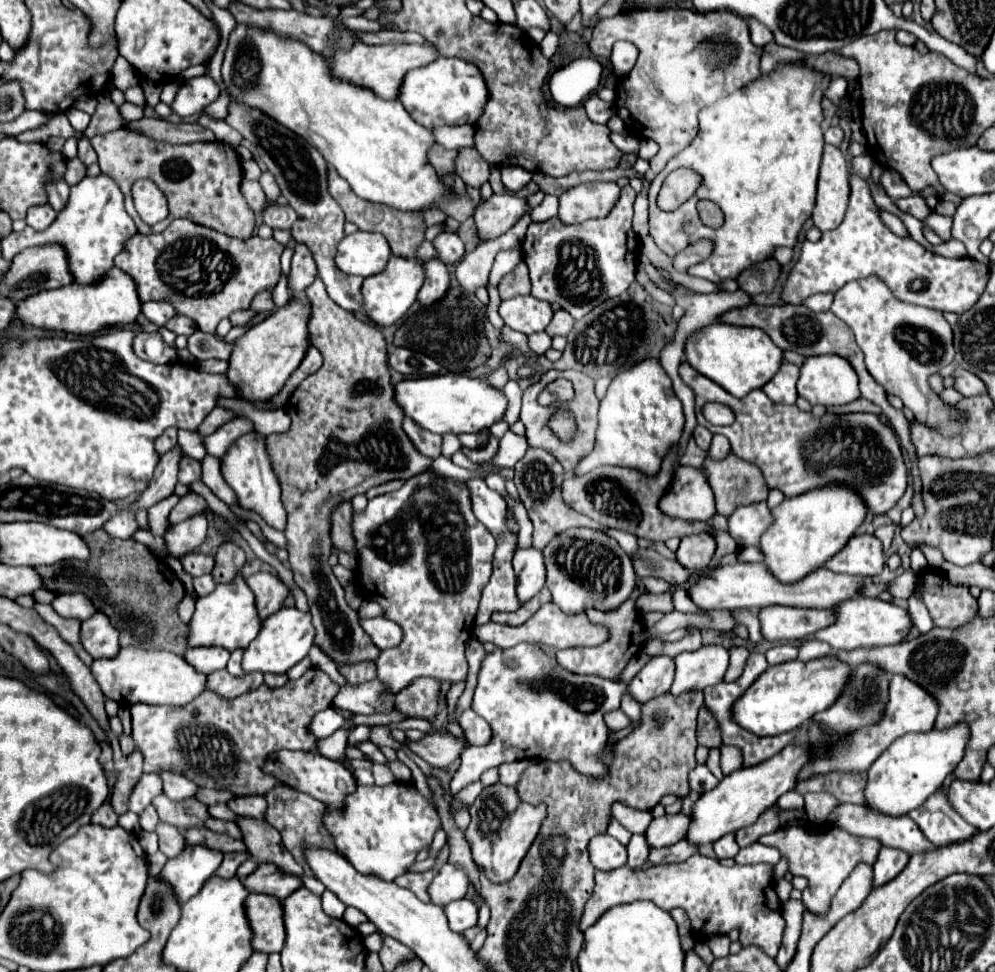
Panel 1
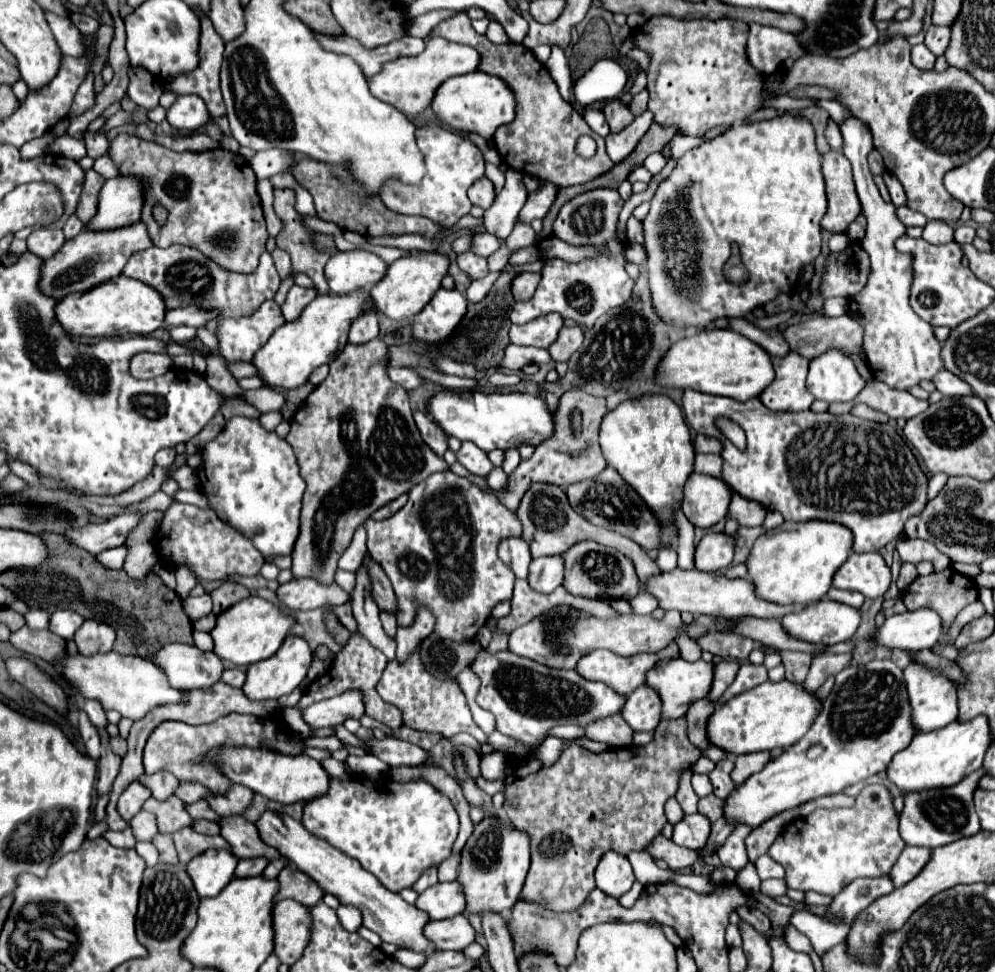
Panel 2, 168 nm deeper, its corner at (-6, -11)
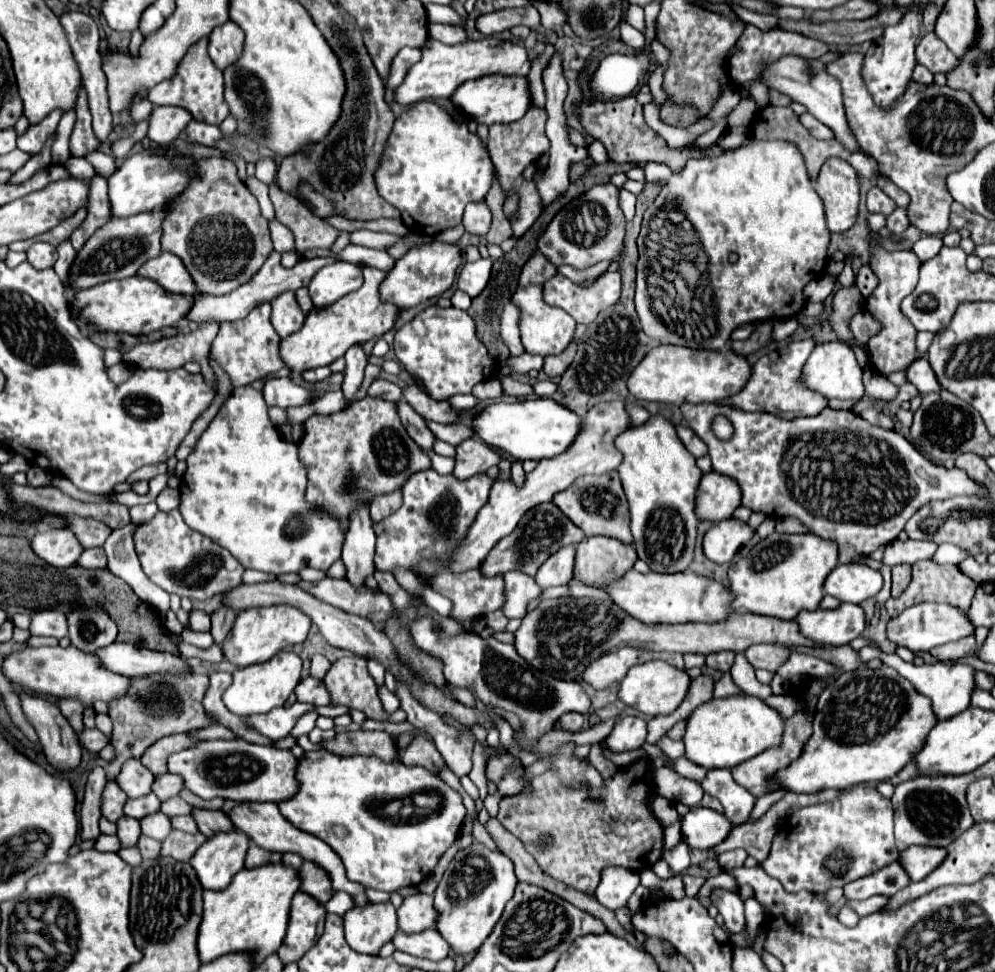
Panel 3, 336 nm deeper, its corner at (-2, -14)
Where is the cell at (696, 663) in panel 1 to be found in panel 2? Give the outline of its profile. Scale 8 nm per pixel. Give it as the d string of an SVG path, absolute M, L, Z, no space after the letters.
M672 659L670 663L666 663L664 667L656 667L652 671L648 671L646 675L646 683L650 687L656 687L656 691L662 697L662 717L666 719L676 719L686 715L688 707L698 701L708 697L710 689L712 689L712 677L714 677L714 663L706 663L706 661L684 661L684 659Z

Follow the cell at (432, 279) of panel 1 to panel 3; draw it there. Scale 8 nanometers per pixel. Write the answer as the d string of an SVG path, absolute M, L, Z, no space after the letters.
M430 306L420 312L394 334L392 348L404 370L418 378L424 384L428 396L434 400L470 394L476 384L492 378L498 372L498 360L494 360L486 346L476 338L474 320L468 316L468 312L454 306Z

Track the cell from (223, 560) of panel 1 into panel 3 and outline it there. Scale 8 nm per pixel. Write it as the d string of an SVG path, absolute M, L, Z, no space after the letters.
M220 606L214 614L212 614L212 638L214 638L214 644L222 644L226 640L226 636L230 634L232 630L232 624L234 624L234 618L236 614L232 614L230 610L224 610L224 606Z

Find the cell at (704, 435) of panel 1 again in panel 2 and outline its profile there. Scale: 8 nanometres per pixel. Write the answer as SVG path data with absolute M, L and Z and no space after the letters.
M696 435L694 449L696 453L722 453L722 443L708 435Z

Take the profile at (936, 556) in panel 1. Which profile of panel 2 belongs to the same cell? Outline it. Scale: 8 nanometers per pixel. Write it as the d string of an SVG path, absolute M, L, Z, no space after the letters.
M900 539L896 545L900 557L904 563L920 563L920 561L930 561L934 565L936 571L942 569L950 569L952 561L948 555L944 555L942 551L938 551L930 541L922 541L922 539Z

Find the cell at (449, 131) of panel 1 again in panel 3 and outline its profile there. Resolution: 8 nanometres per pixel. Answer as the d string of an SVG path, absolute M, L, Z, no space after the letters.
M492 38L478 40L478 42L462 42L462 44L442 44L438 40L428 40L428 48L422 50L422 60L414 64L404 80L402 86L396 90L396 100L400 104L414 104L420 100L434 100L434 98L448 98L454 90L464 84L466 80L482 78L486 74L514 74L526 76L530 72L530 56L528 50L514 42L500 42L492 44Z

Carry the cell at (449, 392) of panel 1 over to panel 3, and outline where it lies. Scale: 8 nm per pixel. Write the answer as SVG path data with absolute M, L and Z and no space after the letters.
M528 398L518 402L498 402L474 418L474 430L490 446L502 446L520 460L554 458L566 452L582 428L582 418L552 398Z

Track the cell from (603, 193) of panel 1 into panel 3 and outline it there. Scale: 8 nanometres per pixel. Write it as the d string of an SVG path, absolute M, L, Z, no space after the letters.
M596 184L582 196L566 204L554 220L548 224L544 234L538 238L538 250L554 264L568 264L576 270L584 270L602 260L618 262L624 250L624 228L626 220L618 202L620 188L614 184Z

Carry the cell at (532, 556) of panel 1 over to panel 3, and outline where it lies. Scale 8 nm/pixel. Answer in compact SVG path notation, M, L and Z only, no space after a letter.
M568 544L564 548L560 548L556 554L552 554L552 558L548 558L548 562L544 562L544 566L540 566L540 570L536 574L536 584L542 590L568 584L574 576L574 554L576 554L574 544Z

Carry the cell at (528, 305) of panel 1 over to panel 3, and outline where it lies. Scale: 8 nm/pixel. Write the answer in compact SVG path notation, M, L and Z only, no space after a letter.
M532 284L532 286L518 286L512 300L510 300L518 312L520 312L520 336L526 352L530 354L562 354L566 346L574 340L574 330L576 330L576 320L568 316L564 310L548 306L542 298L542 286Z

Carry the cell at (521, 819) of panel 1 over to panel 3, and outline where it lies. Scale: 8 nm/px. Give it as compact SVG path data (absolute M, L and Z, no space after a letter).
M474 842L468 850L460 850L452 858L434 892L434 908L438 912L436 930L450 944L456 956L466 956L482 946L500 920L506 902L512 898L516 882L512 860L488 850L484 844Z

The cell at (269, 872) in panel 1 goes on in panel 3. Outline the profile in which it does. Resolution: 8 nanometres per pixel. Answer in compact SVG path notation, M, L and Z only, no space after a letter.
M304 862L300 868L300 878L302 878L302 890L312 894L320 904L326 904L334 896L332 882L326 870L322 870L318 864Z

